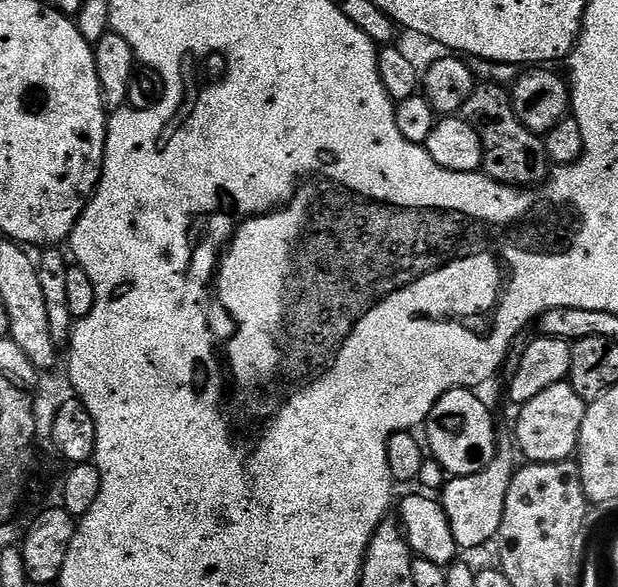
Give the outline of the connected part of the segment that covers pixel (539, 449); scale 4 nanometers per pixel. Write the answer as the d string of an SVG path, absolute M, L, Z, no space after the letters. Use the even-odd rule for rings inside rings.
M570 381L553 384L553 388L545 388L538 396L533 396L524 406L518 407L519 419L515 422L515 442L519 450L524 454L527 462L566 462L579 449L579 437L581 436L581 424L585 420L585 412L588 403L573 392Z

